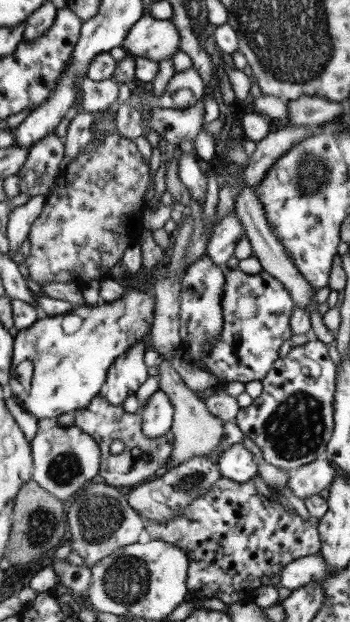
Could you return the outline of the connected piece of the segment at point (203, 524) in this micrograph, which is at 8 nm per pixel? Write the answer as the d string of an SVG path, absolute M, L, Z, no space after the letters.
M258 474L249 478L246 482L234 482L233 480L220 477L216 482L214 482L213 487L209 488L209 491L198 498L191 500L183 511L178 511L177 514L170 514L166 512L164 515L169 515L171 517L168 521L155 521L148 519L145 521L145 530L149 534L150 540L162 540L162 542L173 544L177 546L188 558L188 568L186 575L186 588L190 590L190 594L193 599L203 600L204 598L218 598L226 604L232 603L244 603L250 604L255 600L254 593L258 587L261 586L279 586L279 576L280 571L283 569L285 564L292 562L298 558L304 556L313 555L318 553L320 548L319 536L317 533L316 519L302 519L295 512L288 512L286 508L280 503L281 494L279 494L275 489L269 487Z

